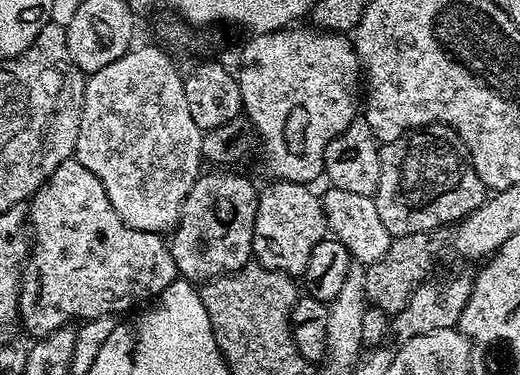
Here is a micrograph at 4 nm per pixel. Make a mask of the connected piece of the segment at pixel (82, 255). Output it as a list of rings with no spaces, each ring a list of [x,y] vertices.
[[[76,158],[62,161],[58,169],[31,196],[26,207],[26,223],[30,228],[30,254],[23,264],[18,284],[20,323],[32,337],[54,333],[75,321],[97,319],[128,311],[135,303],[147,304],[170,286],[178,272],[174,265],[172,248],[163,234],[134,229],[118,217],[102,181],[79,163]]]

